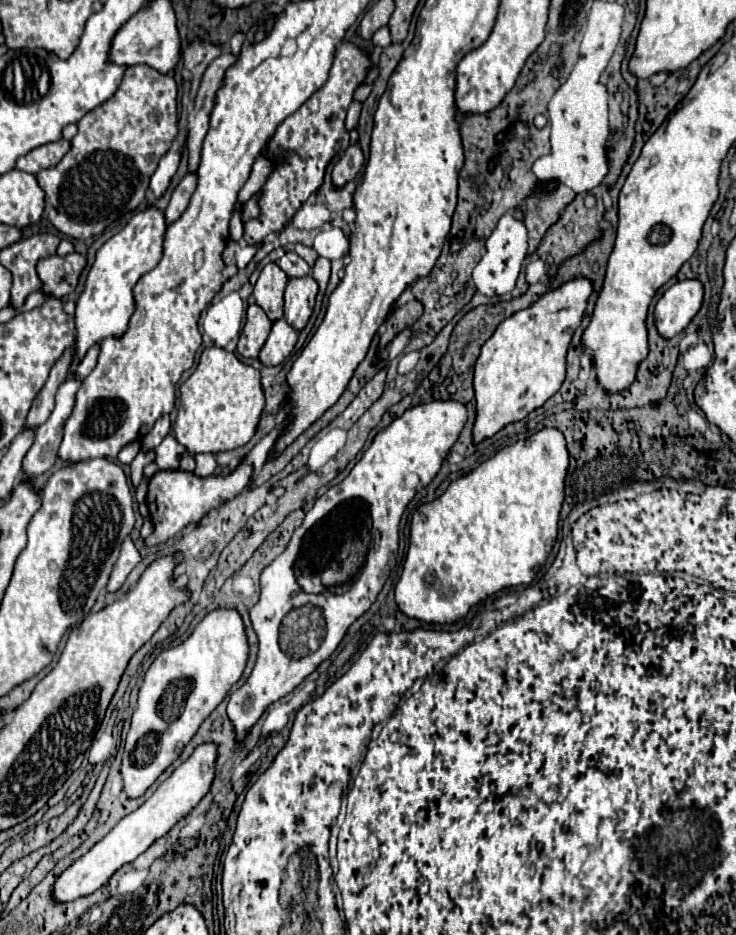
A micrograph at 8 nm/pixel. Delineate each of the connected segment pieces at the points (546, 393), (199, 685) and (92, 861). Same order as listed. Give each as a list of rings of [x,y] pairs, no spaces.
[[[571,280],[547,292],[527,310],[519,310],[503,320],[495,334],[483,344],[473,376],[477,404],[473,444],[491,438],[507,424],[523,420],[561,388],[565,380],[565,354],[575,328],[581,324],[591,290],[593,286],[589,280]]]
[[[213,610],[179,646],[161,652],[145,674],[127,732],[121,776],[127,798],[139,798],[183,752],[203,720],[221,704],[247,664],[247,636],[235,610]]]
[[[201,744],[195,748],[195,752],[153,792],[151,798],[147,798],[135,812],[125,816],[105,838],[101,838],[87,854],[77,858],[69,868],[65,868],[59,878],[53,884],[53,902],[73,902],[77,898],[89,896],[101,886],[105,886],[111,876],[125,864],[133,862],[139,854],[143,854],[157,838],[165,836],[175,822],[179,822],[183,816],[191,812],[191,808],[207,794],[213,776],[215,776],[215,758],[217,758],[217,746],[215,744]]]

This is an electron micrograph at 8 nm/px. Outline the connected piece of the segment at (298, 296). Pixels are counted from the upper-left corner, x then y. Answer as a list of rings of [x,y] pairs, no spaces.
[[[311,276],[289,278],[285,288],[285,320],[295,330],[303,330],[311,318],[317,296],[317,282]]]

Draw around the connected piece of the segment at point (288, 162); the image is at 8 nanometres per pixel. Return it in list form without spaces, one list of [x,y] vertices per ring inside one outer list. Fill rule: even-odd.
[[[343,40],[337,48],[329,80],[277,128],[263,152],[263,156],[275,164],[259,192],[259,216],[243,224],[243,238],[247,244],[261,244],[267,234],[279,232],[307,202],[307,198],[321,188],[325,168],[333,156],[349,144],[349,130],[345,128],[347,108],[353,102],[353,92],[365,80],[371,66],[373,64],[367,54],[363,54],[355,44]]]

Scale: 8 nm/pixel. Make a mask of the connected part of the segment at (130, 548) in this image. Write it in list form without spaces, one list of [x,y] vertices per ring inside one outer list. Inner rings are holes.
[[[125,538],[123,546],[121,546],[119,560],[115,562],[113,572],[111,572],[111,576],[109,576],[107,592],[111,592],[111,594],[113,594],[113,592],[117,592],[117,590],[123,586],[123,582],[127,580],[129,572],[139,564],[139,560],[141,560],[141,556],[139,556],[139,552],[135,550],[135,546],[133,546],[131,538]]]

